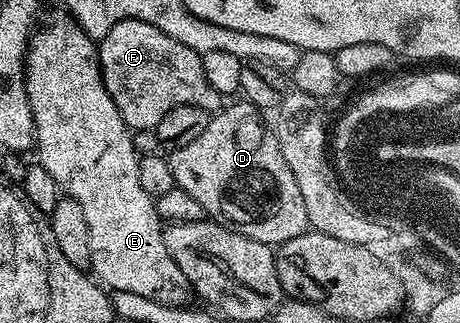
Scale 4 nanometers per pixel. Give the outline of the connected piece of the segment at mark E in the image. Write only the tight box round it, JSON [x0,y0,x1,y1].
[25,17,193,306]

